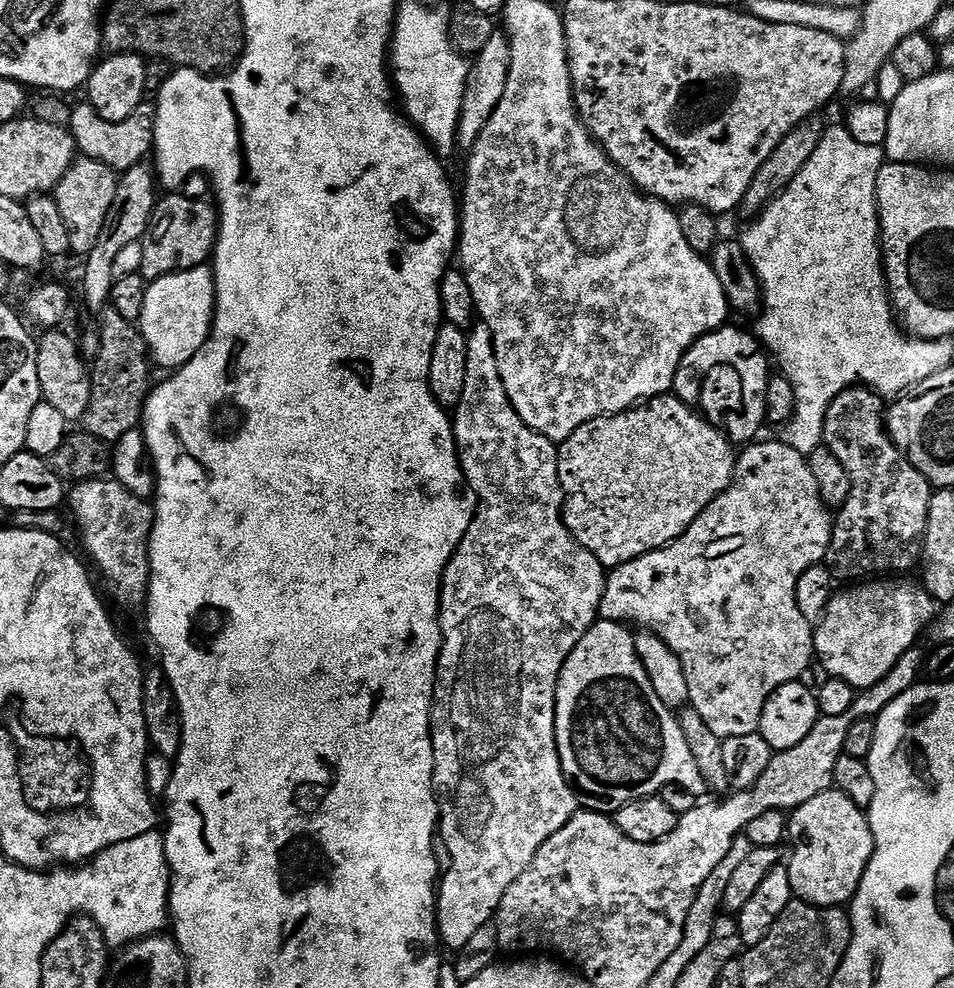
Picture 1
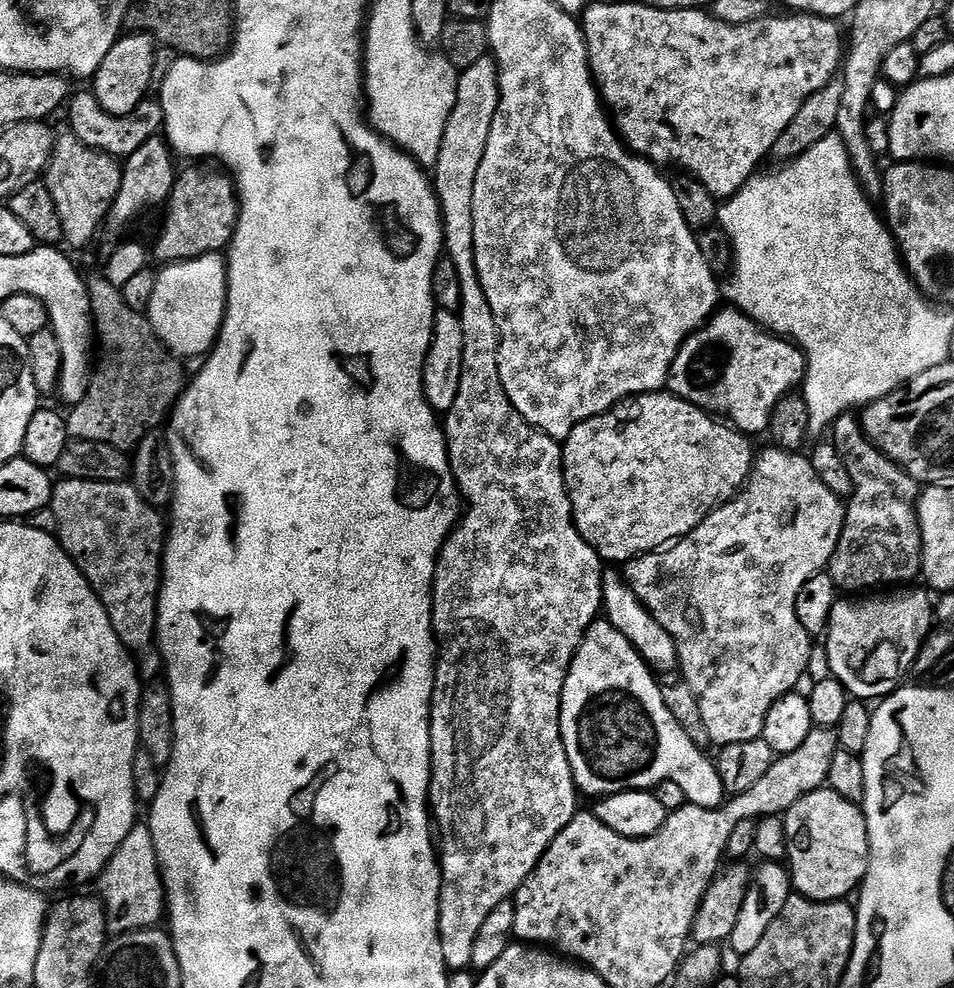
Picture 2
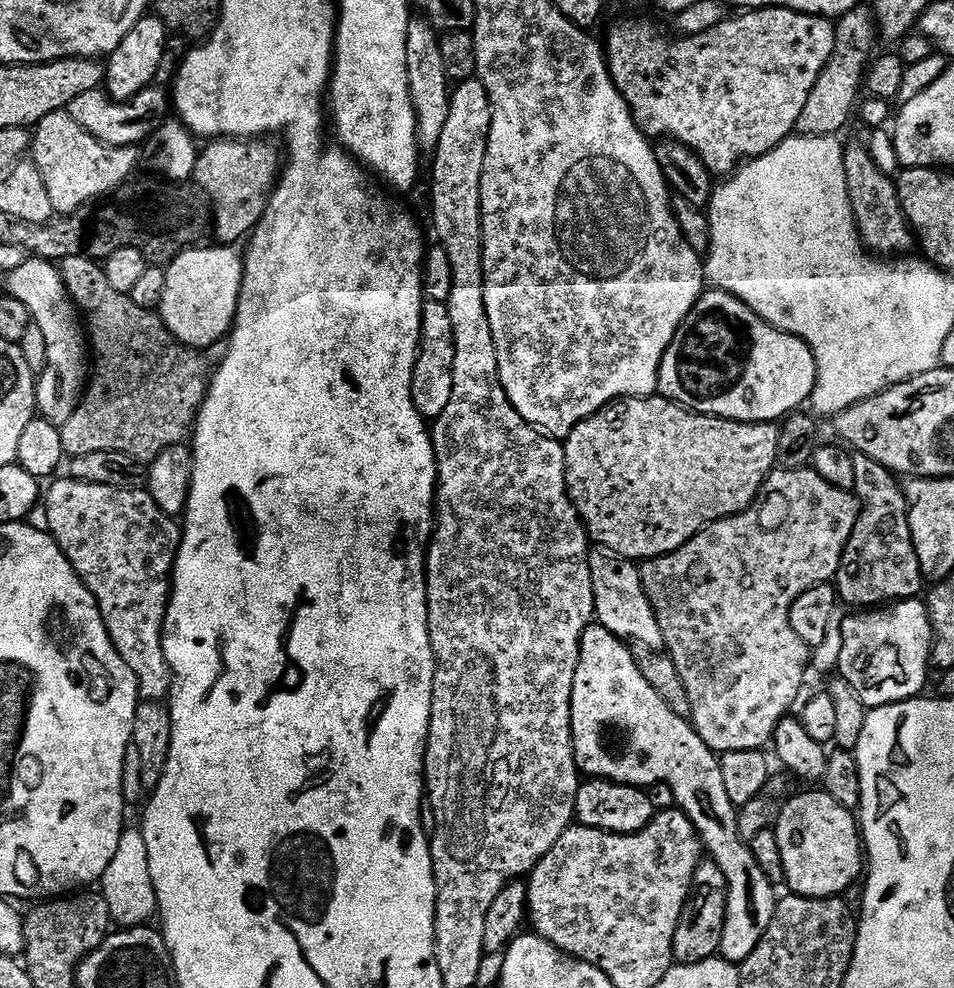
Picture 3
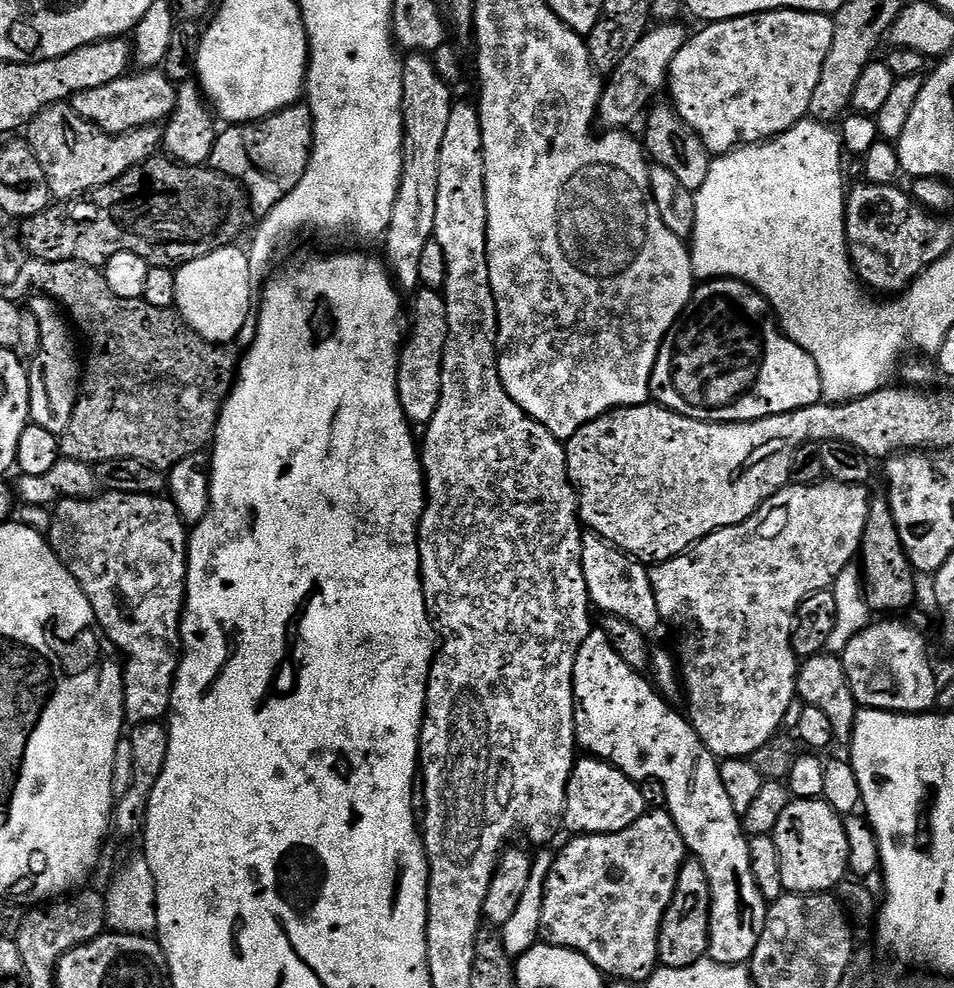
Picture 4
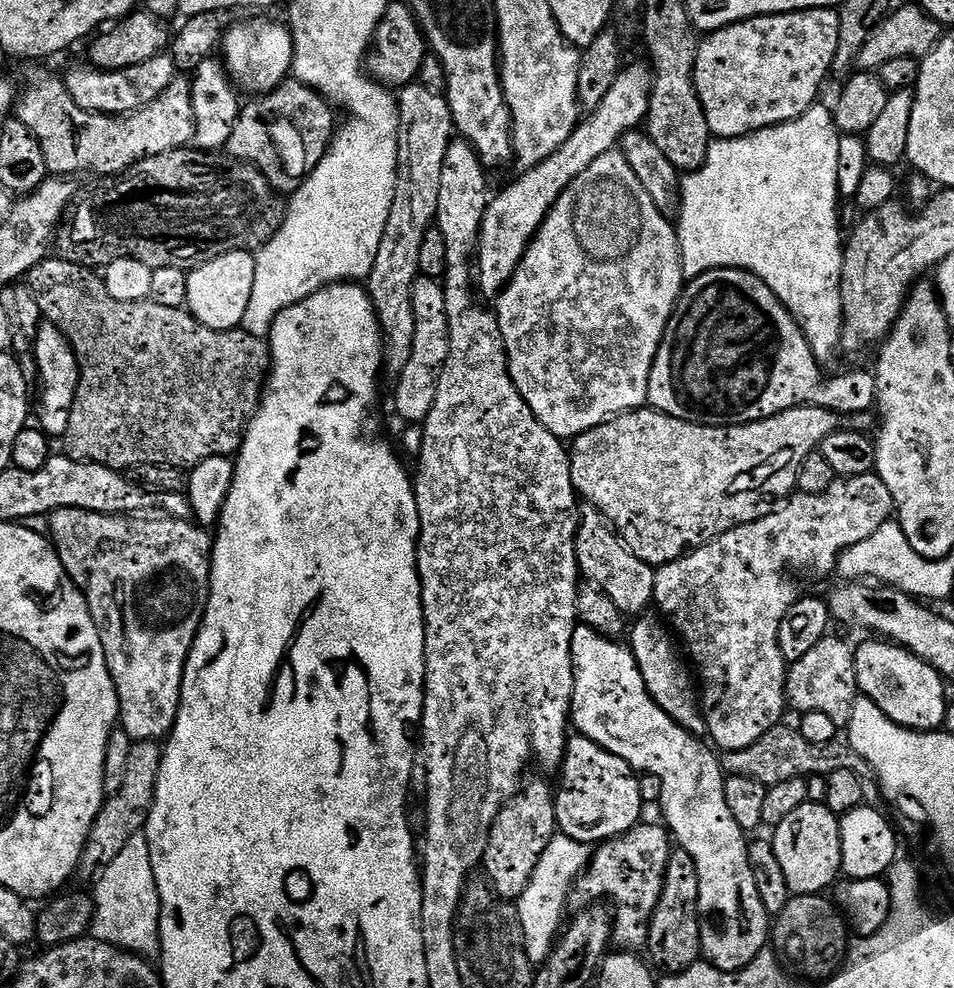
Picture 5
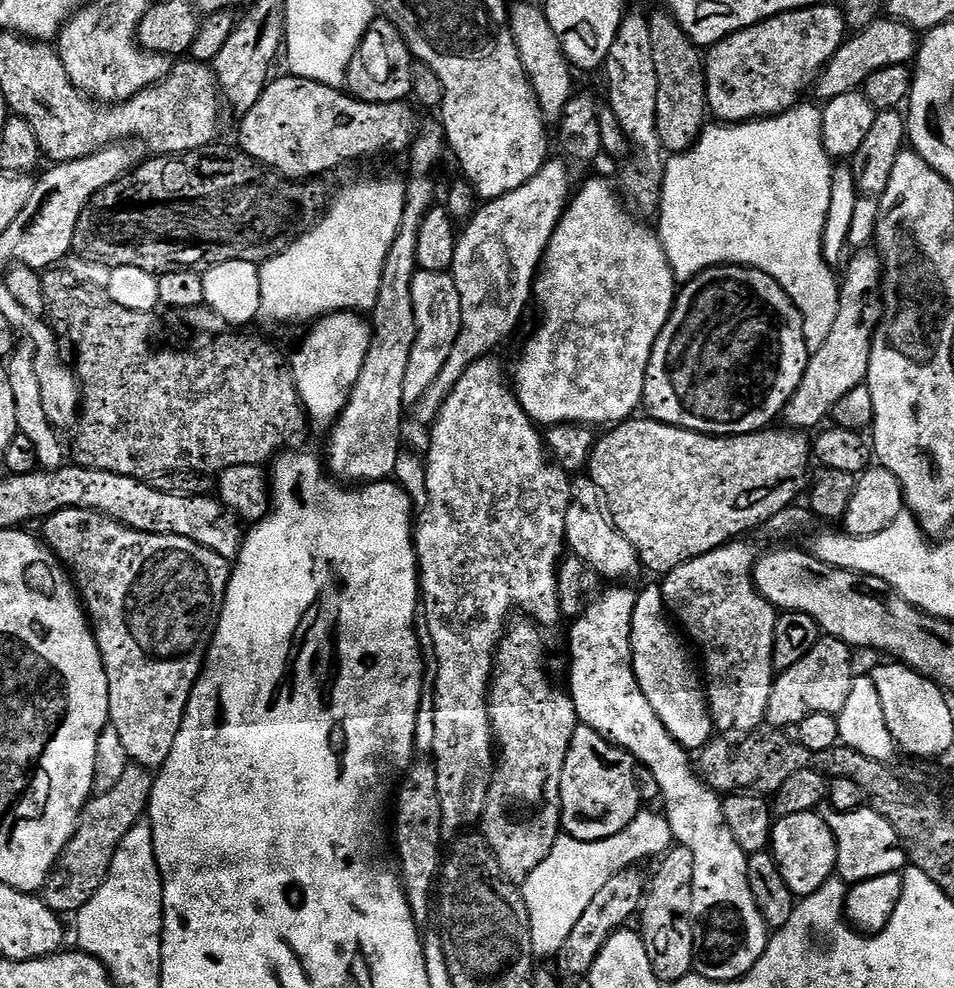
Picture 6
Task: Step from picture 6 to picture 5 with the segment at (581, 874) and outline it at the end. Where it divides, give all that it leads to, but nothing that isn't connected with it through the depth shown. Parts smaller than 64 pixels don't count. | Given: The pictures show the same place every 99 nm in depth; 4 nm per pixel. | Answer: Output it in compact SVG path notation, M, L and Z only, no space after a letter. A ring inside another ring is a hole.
M563 834L553 836L546 850L542 850L542 858L538 858L538 866L530 878L530 886L526 886L519 900L515 901L516 913L524 935L524 953L532 965L543 965L552 952L565 923L564 907L568 904L568 896L570 900L576 879L588 867L592 853L593 849L589 845Z

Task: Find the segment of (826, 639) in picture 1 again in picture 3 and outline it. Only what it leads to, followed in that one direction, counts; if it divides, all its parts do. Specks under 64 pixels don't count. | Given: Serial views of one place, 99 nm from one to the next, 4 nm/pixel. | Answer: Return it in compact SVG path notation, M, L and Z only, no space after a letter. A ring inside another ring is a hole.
M892 602L883 610L861 612L864 613L860 620L846 621L842 631L843 680L860 693L860 699L869 709L899 700L917 699L928 680L932 659L932 623L925 605L920 602Z

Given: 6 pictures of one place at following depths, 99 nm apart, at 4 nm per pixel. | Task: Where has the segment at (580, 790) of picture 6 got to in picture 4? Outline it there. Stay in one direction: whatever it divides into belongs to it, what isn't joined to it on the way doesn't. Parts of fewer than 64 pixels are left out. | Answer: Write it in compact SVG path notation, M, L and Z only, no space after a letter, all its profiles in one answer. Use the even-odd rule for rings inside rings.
M580 758L572 767L572 777L566 794L564 828L572 834L597 836L607 832L621 832L642 818L646 807L637 781L631 780L615 764L599 758Z

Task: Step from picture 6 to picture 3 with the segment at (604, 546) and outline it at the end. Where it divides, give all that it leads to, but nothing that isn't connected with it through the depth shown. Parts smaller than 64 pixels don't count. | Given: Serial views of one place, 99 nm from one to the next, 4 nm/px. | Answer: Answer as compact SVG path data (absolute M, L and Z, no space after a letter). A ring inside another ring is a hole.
M599 546L588 553L590 562L590 578L594 590L595 623L620 637L625 642L643 642L646 646L663 649L665 647L662 626L658 626L658 618L654 614L654 606L642 586L640 569L637 561L628 560L618 550L610 550Z

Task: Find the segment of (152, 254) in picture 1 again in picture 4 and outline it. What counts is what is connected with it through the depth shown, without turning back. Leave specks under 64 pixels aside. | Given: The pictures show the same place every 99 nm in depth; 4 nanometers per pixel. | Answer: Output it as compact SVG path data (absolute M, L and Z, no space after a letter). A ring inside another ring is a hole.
M297 102L273 116L225 129L216 137L208 164L215 172L239 180L248 194L251 211L263 218L304 177L312 153L312 111L307 103Z

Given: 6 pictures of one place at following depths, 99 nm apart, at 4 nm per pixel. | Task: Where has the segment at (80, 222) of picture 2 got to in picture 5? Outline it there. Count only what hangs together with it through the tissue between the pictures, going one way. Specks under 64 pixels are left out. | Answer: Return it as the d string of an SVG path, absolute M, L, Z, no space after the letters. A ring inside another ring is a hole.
M32 66L28 72L28 89L19 93L14 105L15 119L21 120L38 138L38 146L42 146L42 158L46 158L49 173L56 178L77 178L87 172L93 172L96 178L119 176L130 166L142 162L146 158L154 158L158 154L166 154L170 150L189 147L193 143L194 106L192 105L192 86L187 79L178 78L160 97L142 110L130 112L127 116L104 116L100 112L82 110L74 98L70 98L70 90L63 79L44 68Z

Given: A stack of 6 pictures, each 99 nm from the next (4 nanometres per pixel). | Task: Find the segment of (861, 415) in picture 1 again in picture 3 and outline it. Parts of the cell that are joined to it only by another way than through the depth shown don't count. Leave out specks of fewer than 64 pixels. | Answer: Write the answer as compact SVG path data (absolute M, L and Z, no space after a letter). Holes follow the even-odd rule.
M859 454L854 455L854 474L860 513L836 571L836 595L843 603L864 604L860 606L915 601L925 591L926 581L910 534L905 485L895 472Z

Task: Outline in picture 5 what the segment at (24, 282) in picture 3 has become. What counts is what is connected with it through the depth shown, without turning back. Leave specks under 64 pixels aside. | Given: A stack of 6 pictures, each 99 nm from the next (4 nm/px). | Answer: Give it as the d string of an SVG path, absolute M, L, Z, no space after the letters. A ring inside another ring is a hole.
M44 322L34 337L34 355L35 375L40 378L40 397L34 400L35 423L50 438L62 438L66 434L66 426L70 426L70 410L74 410L74 398L78 394L80 367L76 361L76 352L62 330Z

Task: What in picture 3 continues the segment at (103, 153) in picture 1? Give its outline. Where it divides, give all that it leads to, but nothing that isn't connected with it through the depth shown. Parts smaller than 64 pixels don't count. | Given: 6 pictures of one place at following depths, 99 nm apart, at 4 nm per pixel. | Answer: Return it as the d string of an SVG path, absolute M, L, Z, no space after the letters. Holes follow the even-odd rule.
M153 86L142 90L129 100L115 100L108 96L103 87L99 87L74 98L74 102L70 102L70 106L66 110L70 114L70 118L74 118L74 122L78 122L78 126L82 126L82 130L86 130L86 134L98 138L98 142L102 142L106 146L135 148L143 145L144 141L150 138L150 134L154 134L154 130L158 130L158 126L162 126L169 120L170 96L169 93L167 96L164 92L167 91L163 87Z

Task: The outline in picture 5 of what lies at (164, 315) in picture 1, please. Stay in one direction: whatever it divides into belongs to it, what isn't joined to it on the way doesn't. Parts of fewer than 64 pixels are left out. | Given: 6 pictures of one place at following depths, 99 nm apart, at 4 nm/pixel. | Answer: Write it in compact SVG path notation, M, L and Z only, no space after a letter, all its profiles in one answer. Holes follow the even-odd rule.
M231 252L222 254L210 262L201 264L188 272L187 311L196 317L198 322L214 330L239 328L244 323L246 306L250 306L250 294L254 290L256 257L250 252Z

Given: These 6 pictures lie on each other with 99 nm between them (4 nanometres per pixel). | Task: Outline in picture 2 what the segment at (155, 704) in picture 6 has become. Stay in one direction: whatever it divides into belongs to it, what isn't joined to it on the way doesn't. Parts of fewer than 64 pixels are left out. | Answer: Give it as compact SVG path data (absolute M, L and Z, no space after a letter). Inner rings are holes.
M61 479L52 489L50 505L54 518L58 518L55 535L64 553L78 566L90 586L98 594L118 638L138 661L145 673L161 671L162 657L156 639L156 603L160 600L160 582L164 566L166 543L166 520L159 511L147 504L138 490L125 482L98 482L97 480Z

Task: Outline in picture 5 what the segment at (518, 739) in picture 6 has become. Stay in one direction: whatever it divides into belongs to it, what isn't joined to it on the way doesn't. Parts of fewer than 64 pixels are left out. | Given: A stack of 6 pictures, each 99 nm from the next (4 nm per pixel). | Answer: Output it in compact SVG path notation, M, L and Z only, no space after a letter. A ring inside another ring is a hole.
M544 780L525 783L522 791L500 809L490 830L482 872L488 875L487 883L501 900L519 900L526 886L530 886L530 878L538 866L538 858L542 858L542 850L546 850L557 832L554 788Z

